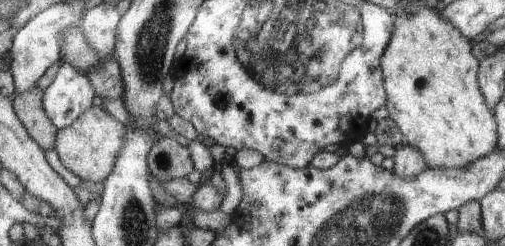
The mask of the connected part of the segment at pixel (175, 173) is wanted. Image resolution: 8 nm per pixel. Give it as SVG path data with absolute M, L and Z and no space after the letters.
M161 137L153 144L147 156L149 171L160 182L175 178L185 178L194 169L188 146L182 146L175 138Z

